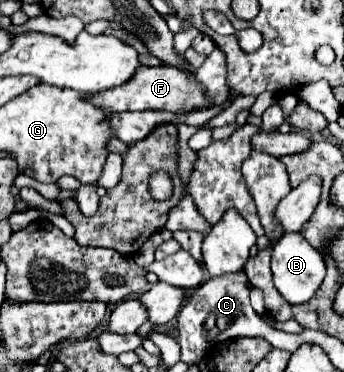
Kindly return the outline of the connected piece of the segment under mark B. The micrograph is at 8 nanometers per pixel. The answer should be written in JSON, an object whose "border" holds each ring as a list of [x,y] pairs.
{"border":[[[286,232],[272,250],[272,276],[276,290],[288,304],[304,304],[314,296],[324,280],[324,260],[300,232]]]}

